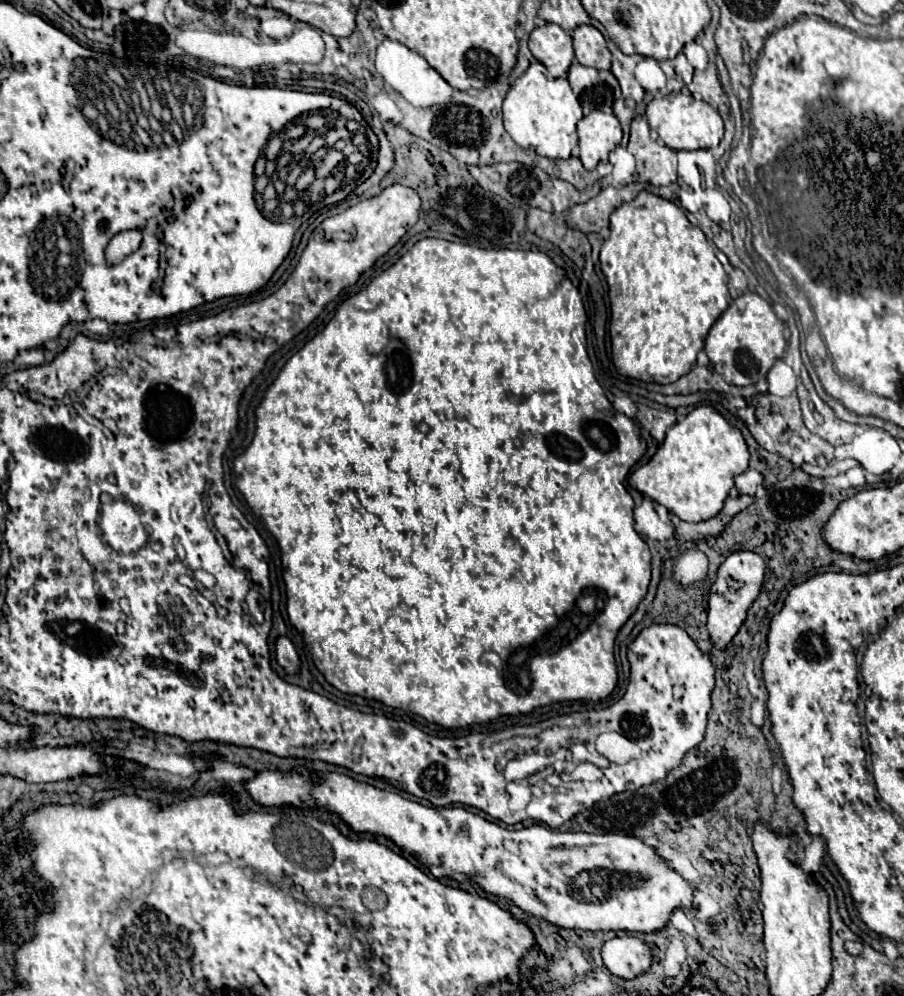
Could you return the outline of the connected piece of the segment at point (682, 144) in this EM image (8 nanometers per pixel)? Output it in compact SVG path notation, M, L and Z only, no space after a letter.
M670 93L664 97L654 97L646 107L646 119L650 129L658 133L658 137L666 143L666 147L680 151L692 151L692 149L712 149L720 143L724 135L724 123L720 113L710 107L704 101L694 99L692 95L682 93Z

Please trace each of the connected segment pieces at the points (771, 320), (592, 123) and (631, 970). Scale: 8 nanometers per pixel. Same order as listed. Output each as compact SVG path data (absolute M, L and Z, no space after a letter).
M744 293L734 299L730 307L720 315L720 319L712 325L704 351L710 357L712 367L724 377L730 385L754 385L766 379L772 363L782 357L786 349L784 339L784 323L772 311L772 305L764 301L756 293Z
M592 111L578 123L580 161L586 171L608 161L608 153L622 141L622 129L612 113Z
M612 937L602 945L604 967L618 979L644 975L652 965L652 945L640 937Z

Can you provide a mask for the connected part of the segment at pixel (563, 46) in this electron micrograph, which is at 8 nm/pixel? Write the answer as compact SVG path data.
M546 23L544 27L536 27L530 33L528 47L552 77L566 77L574 61L574 49L570 35L560 25Z

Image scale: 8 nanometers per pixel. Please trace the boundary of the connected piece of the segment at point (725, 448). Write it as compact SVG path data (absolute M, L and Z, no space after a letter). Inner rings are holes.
M702 405L696 407L692 413L688 413L682 423L676 423L666 433L666 439L656 451L656 455L628 477L628 485L632 489L638 489L642 495L654 499L656 503L664 505L670 513L678 515L682 521L694 521L694 523L708 521L720 513L724 499L734 487L734 475L744 473L748 469L748 457L750 457L748 447L740 429L732 427L716 409Z

